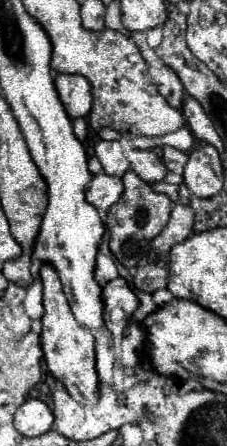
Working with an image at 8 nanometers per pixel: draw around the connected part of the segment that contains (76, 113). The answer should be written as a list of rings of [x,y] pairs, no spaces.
[[[56,73],[54,83],[56,83],[58,97],[72,119],[86,117],[90,113],[94,97],[92,97],[92,85],[86,77]]]

